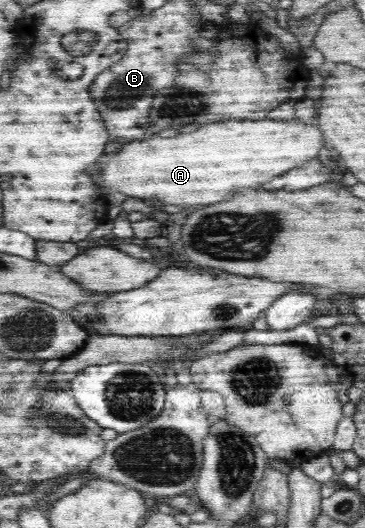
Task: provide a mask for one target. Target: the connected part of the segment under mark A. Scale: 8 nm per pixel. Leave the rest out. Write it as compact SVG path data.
M294 119L292 122L282 120L228 120L208 124L184 136L174 138L150 138L144 142L130 142L118 154L104 154L100 158L100 192L122 192L142 200L162 200L176 206L194 206L194 204L216 204L232 198L238 188L256 188L268 180L302 166L320 156L324 148L322 132L312 124L302 124Z

